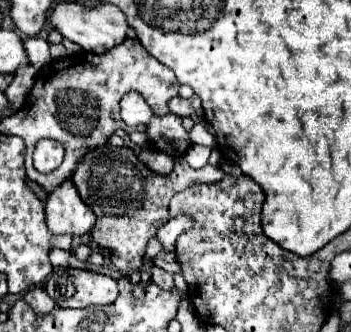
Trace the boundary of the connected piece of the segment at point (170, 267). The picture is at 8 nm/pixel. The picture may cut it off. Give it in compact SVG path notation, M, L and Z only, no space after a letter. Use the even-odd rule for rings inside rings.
M167 252L157 254L157 256L153 258L153 264L157 264L159 268L163 268L163 270L165 270L167 274L171 274L171 276L175 276L175 274L181 272L181 266L179 266L179 262L175 260L175 256L173 256L173 254L167 254Z

